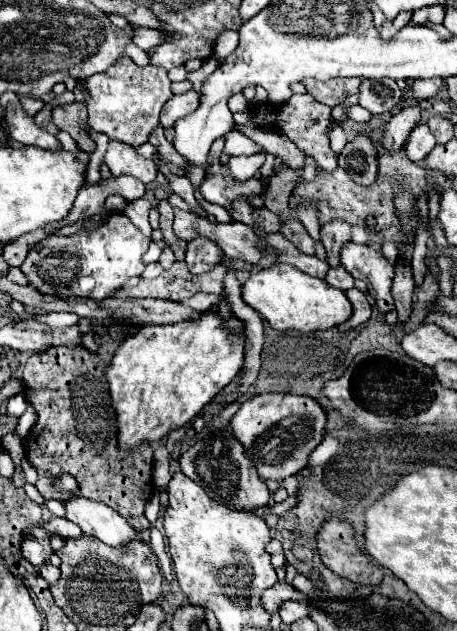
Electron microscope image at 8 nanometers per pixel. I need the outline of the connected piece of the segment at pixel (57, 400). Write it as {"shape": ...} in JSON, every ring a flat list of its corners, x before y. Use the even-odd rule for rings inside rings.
{"shape":[[79,344,77,348,53,346,45,352,37,352,37,354,29,356,29,360,23,366,21,378,27,384,27,400,37,410,39,418,37,418,37,424,33,426,33,430,25,438,27,460,37,470,39,480,35,486,45,498,63,500,63,494,53,490,51,480,61,472,69,472,77,478,79,490,73,494,67,494,65,500,67,498,87,498,87,500,103,502,103,504,111,506,113,510,117,510,119,514,123,514,137,532,143,532,151,526,149,520,145,518,143,510,145,510,145,504,149,502,149,498,153,496,153,476,151,476,153,448,149,444,143,444,131,452,119,452,119,450,111,448,117,444,117,440,115,440,117,422,115,422,115,414,113,414,111,402,109,402,109,388,107,388,107,382,103,376,105,366,107,364,95,352,89,352,83,344],[49,376,55,376,55,394,53,394,53,390,45,390,45,388,51,388]]}

